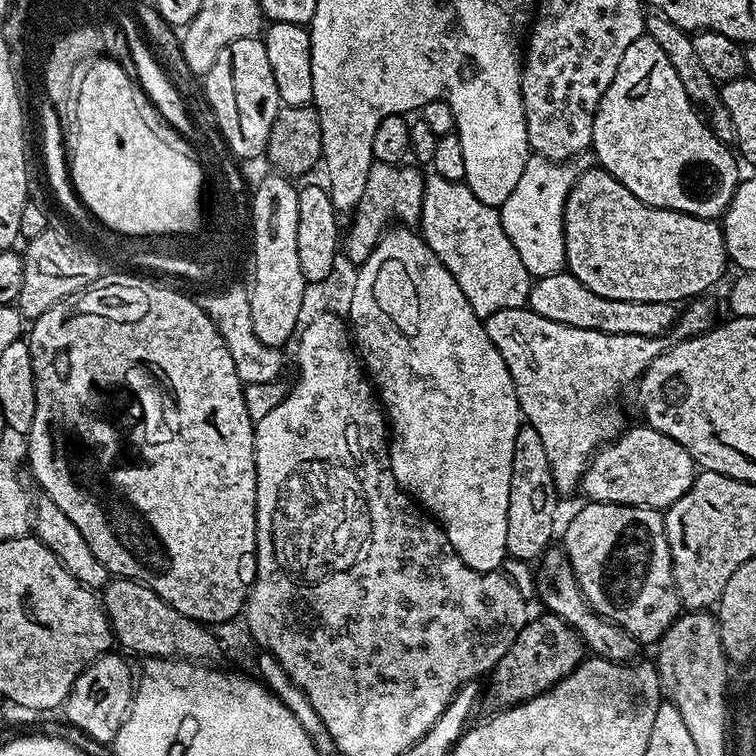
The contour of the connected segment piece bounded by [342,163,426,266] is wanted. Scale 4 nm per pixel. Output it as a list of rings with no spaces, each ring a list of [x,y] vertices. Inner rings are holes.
[[[373,163],[370,174],[366,178],[365,189],[361,192],[355,211],[351,213],[352,225],[349,228],[347,225],[342,236],[343,255],[348,255],[353,260],[353,265],[363,264],[364,259],[380,241],[382,230],[387,229],[393,222],[412,226],[419,221],[426,176],[425,173],[420,173],[423,171],[419,167],[404,167],[400,164]]]

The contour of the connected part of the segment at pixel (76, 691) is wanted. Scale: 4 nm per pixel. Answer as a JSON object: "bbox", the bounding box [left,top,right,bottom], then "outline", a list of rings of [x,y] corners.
{"bbox":[62,654,134,745],"outline":[[[101,654],[100,657],[72,683],[68,697],[64,699],[62,713],[80,732],[85,732],[92,740],[100,744],[111,745],[118,730],[122,730],[128,711],[132,708],[134,695],[134,668],[120,656]]]}

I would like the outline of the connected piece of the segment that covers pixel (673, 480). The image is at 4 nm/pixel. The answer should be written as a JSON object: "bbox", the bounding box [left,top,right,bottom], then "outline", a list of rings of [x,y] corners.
{"bbox":[582,426,698,510],"outline":[[[647,426],[629,427],[604,445],[584,472],[582,492],[598,504],[633,504],[666,510],[696,481],[698,465],[681,444]]]}

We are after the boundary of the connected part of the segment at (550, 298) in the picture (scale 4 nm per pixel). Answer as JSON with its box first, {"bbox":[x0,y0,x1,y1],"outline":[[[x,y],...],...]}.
{"bbox":[527,270,678,337],"outline":[[[567,270],[533,279],[527,307],[531,308],[534,314],[542,314],[542,318],[550,318],[550,322],[578,326],[586,330],[598,330],[606,334],[663,337],[664,332],[673,331],[678,319],[678,308],[675,303],[602,298],[602,294],[594,294],[594,290],[586,290],[586,286],[582,286],[582,282],[578,282],[578,278],[574,278]]]}

